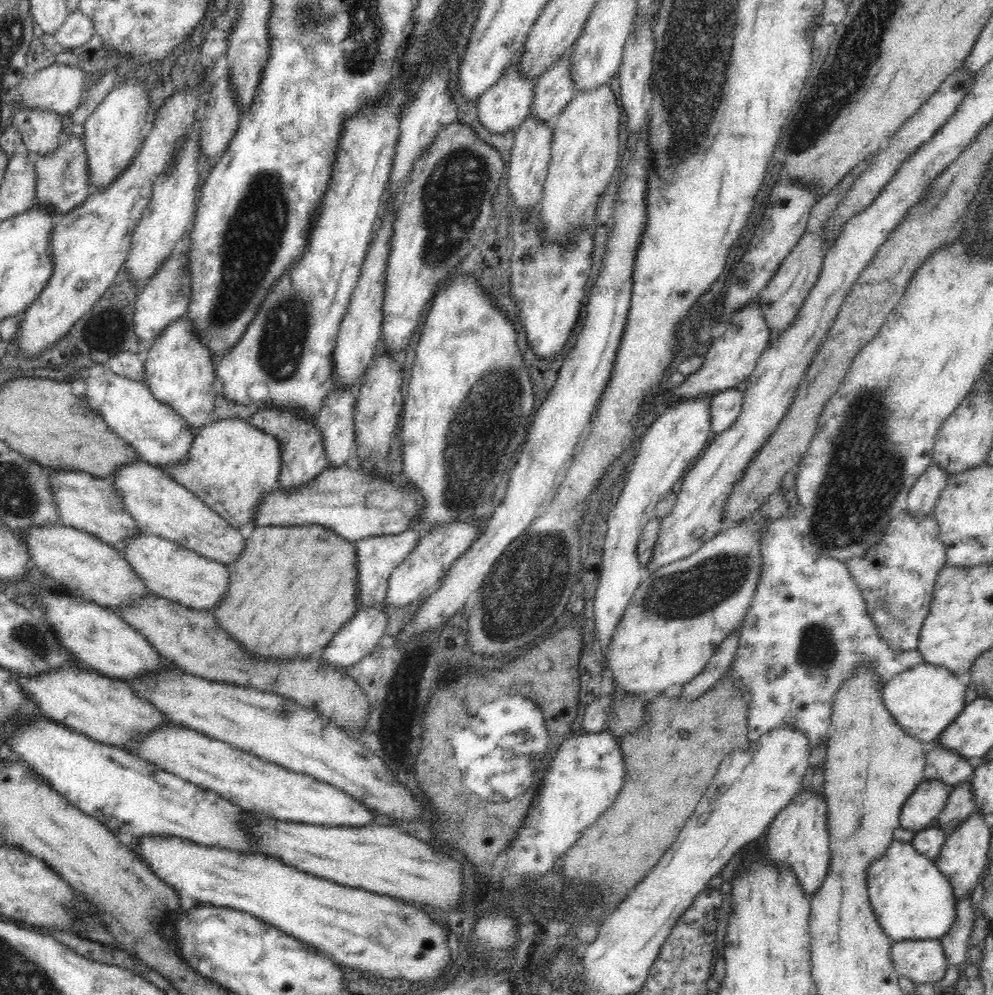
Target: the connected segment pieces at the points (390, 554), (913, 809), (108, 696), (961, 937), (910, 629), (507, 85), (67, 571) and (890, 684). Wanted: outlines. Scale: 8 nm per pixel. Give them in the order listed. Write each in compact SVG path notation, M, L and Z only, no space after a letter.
M408 529L396 534L371 536L355 541L357 588L354 590L356 591L356 606L354 606L356 610L354 610L354 613L366 607L383 609L387 581L391 572L394 568L398 568L399 564L402 564L402 561L417 545L419 539L418 531Z
M936 779L922 781L902 804L898 826L916 832L932 824L944 810L951 789L946 789L944 781Z
M78 662L50 668L38 676L18 674L16 681L22 689L22 695L32 699L36 703L37 712L46 719L84 733L92 740L121 749L136 736L142 736L142 732L150 732L154 728L170 724L160 711L154 709L150 701L140 699L130 689L128 682L110 678Z
M970 896L956 902L956 916L951 930L939 939L944 955L947 959L947 968L961 967L967 956L968 940L974 926L977 913L972 908Z
M902 512L863 557L846 562L880 636L896 651L916 649L922 622L930 612L935 581L946 565L946 549L938 539L938 525L933 516L919 519Z
M522 53L518 54L517 59L509 66L505 75L493 87L490 87L486 94L480 96L480 100L477 102L477 120L492 135L514 133L528 118L537 80L520 75L518 65L516 65L520 62L520 56Z
M40 524L28 528L12 529L24 539L31 564L44 575L51 577L60 585L66 586L70 594L86 598L115 611L126 608L134 600L140 600L149 590L134 573L128 561L120 555L119 549L98 540L74 527L62 524Z
M924 662L893 676L882 685L882 702L888 714L906 734L927 745L931 745L965 707L967 683L946 667Z

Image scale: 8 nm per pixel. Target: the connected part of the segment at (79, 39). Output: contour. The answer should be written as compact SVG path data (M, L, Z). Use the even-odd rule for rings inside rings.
M80 9L69 13L65 21L62 28L54 34L57 40L57 50L72 50L96 35L94 21Z

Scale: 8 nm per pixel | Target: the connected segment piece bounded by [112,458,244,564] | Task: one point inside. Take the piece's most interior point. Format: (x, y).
(161, 507)

